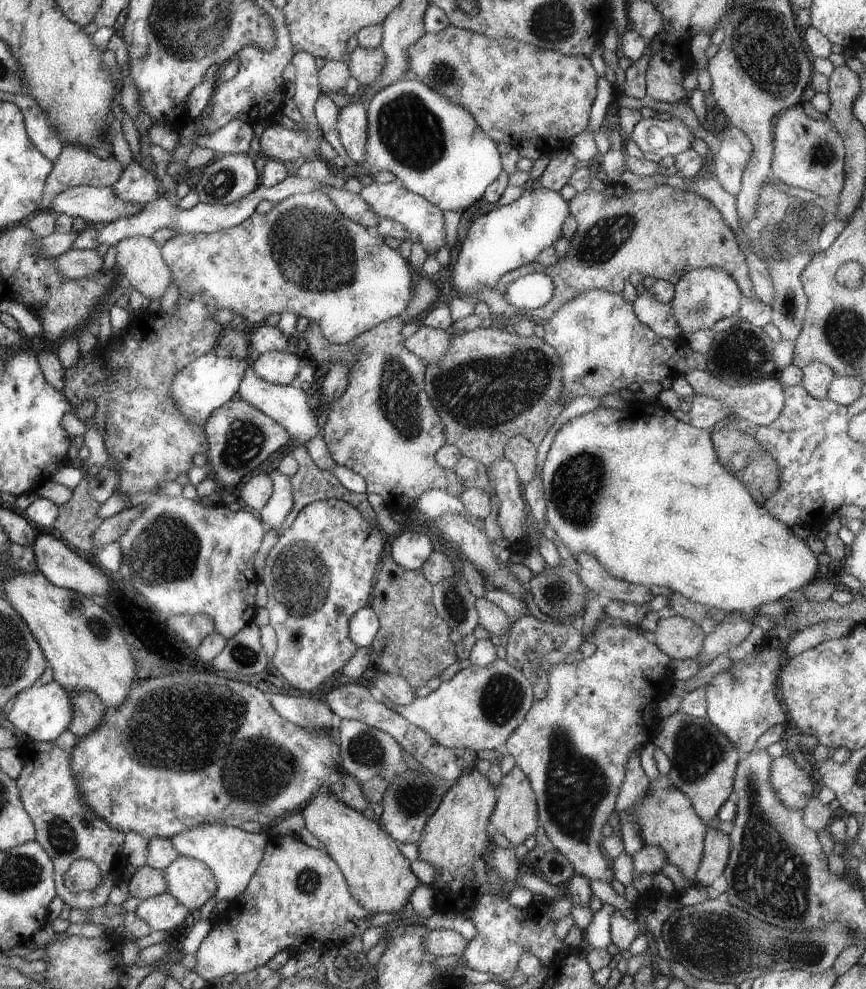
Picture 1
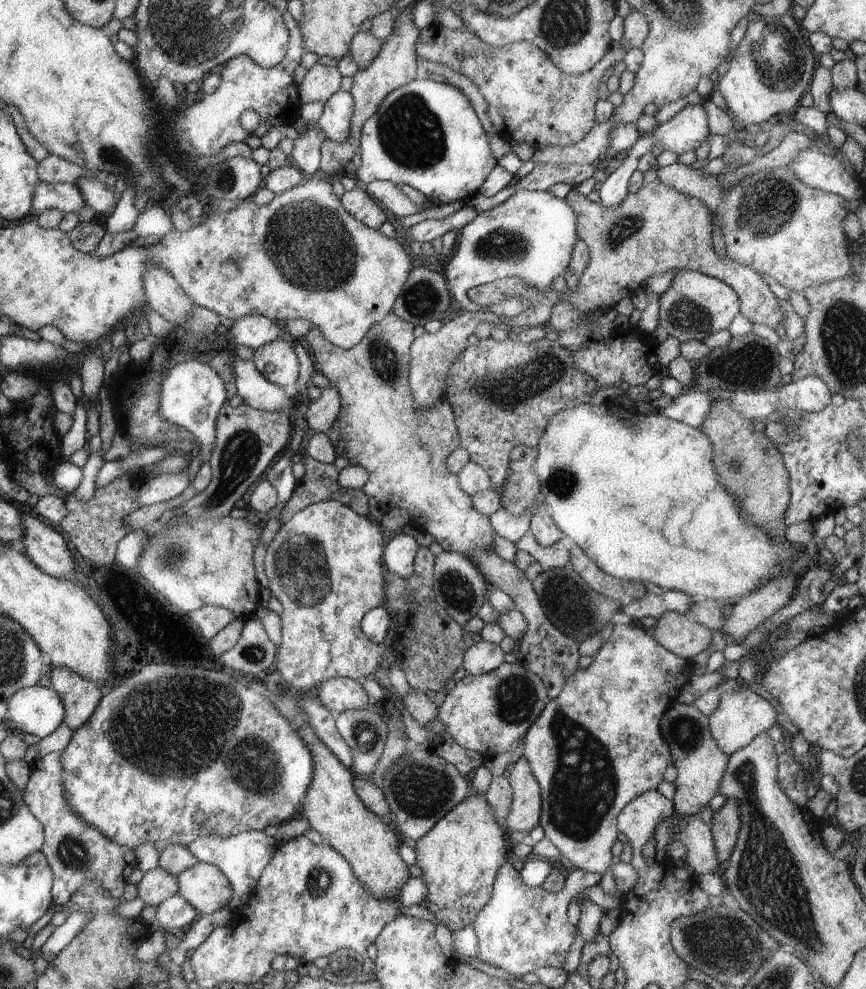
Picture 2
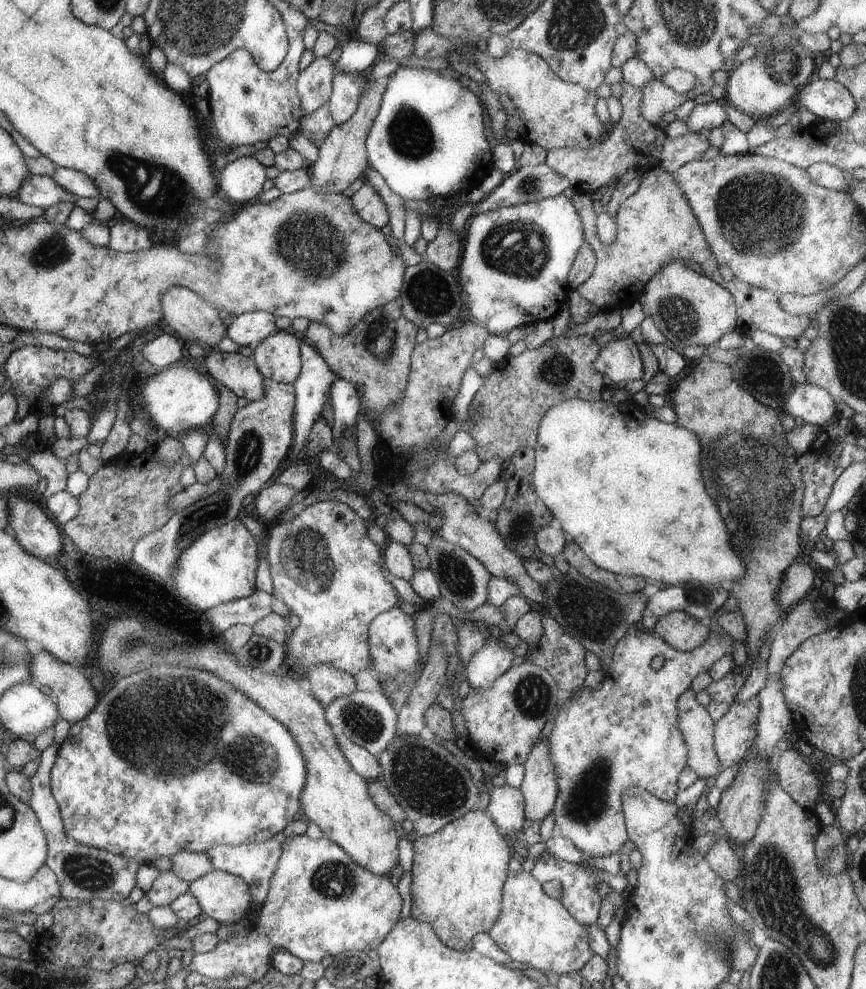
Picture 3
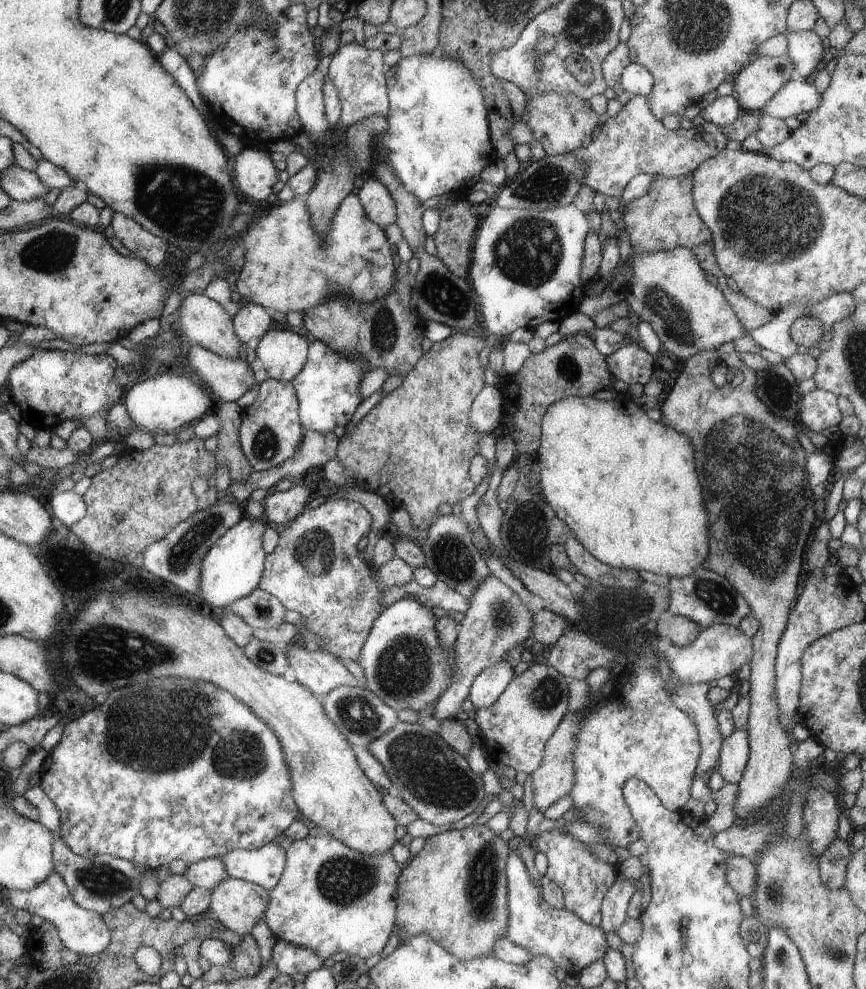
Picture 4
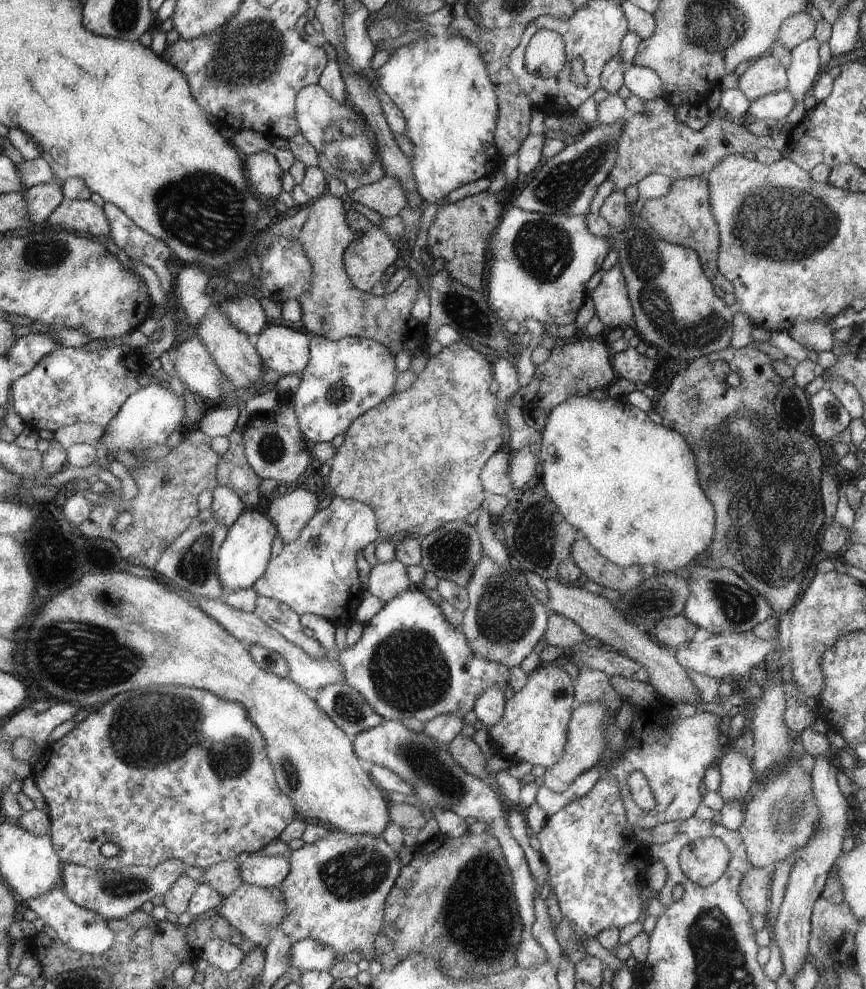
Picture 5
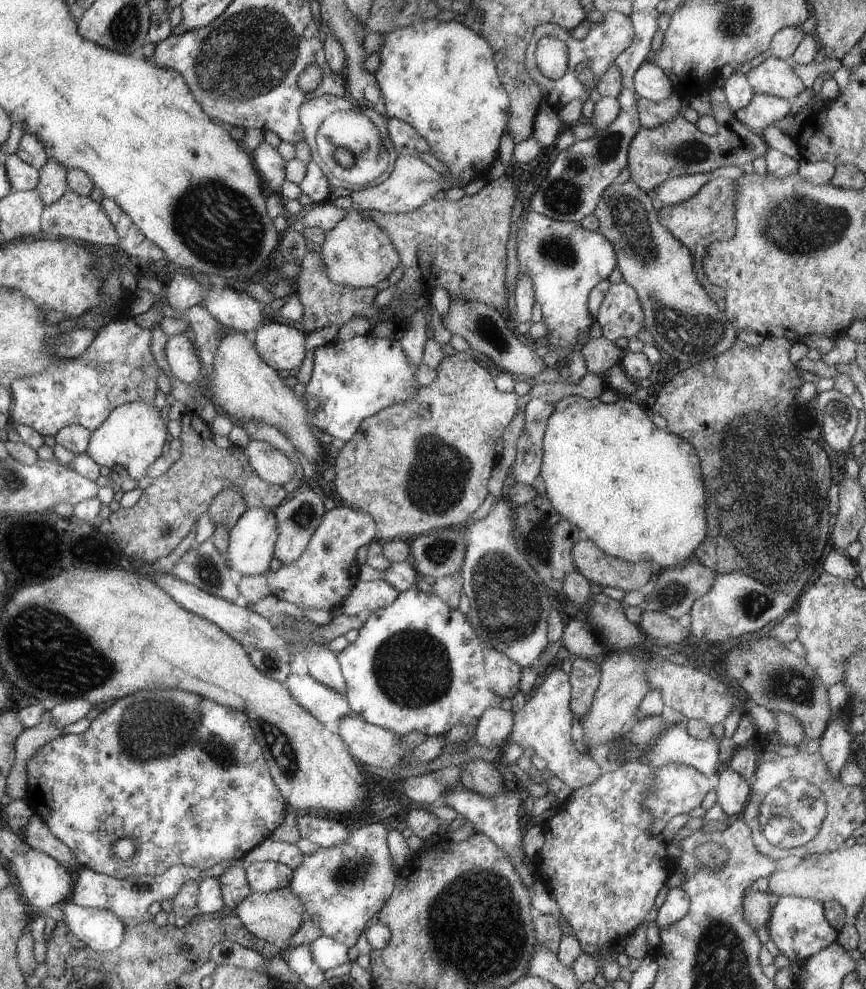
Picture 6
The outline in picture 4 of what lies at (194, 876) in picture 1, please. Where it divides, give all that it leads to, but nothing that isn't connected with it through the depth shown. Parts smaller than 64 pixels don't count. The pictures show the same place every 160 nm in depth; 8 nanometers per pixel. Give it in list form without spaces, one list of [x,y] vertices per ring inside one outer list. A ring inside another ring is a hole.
[[[231,876],[210,892],[212,903],[209,911],[224,923],[226,929],[243,936],[250,935],[260,919],[264,920],[271,894],[262,885]]]

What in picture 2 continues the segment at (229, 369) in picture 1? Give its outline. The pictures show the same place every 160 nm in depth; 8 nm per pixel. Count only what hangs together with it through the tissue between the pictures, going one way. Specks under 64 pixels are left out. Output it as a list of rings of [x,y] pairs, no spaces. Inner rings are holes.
[[[199,361],[180,362],[168,366],[167,373],[161,382],[160,408],[164,420],[173,425],[188,429],[200,443],[199,457],[189,461],[191,480],[202,464],[210,462],[217,442],[217,420],[224,403],[228,402],[226,385],[222,377],[209,364]]]

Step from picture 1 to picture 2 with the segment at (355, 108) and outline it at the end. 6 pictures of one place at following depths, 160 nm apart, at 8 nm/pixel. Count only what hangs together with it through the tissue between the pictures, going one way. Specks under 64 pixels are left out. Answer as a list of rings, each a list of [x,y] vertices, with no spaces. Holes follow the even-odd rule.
[[[340,89],[328,99],[317,122],[306,121],[306,125],[316,125],[322,129],[326,138],[342,142],[350,132],[354,105],[353,96]]]

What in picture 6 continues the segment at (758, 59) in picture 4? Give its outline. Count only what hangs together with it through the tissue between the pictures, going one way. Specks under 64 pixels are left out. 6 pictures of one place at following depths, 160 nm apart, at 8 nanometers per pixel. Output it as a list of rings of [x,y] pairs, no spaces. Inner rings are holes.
[[[769,57],[746,74],[756,93],[764,93],[793,102],[805,90],[798,73],[787,59]]]

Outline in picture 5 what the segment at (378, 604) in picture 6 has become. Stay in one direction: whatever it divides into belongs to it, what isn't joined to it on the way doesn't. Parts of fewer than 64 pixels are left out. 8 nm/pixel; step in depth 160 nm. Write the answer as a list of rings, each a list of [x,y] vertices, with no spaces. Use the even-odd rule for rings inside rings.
[[[396,560],[378,563],[364,578],[366,589],[384,603],[396,598],[402,591],[413,588],[406,566]]]

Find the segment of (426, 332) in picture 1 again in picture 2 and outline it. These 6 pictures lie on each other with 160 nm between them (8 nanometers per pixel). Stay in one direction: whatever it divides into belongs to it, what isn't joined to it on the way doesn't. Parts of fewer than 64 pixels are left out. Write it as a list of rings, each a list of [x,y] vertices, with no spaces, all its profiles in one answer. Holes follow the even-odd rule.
[[[488,310],[475,313],[462,311],[454,316],[447,316],[438,332],[424,333],[412,341],[410,345],[409,387],[415,405],[420,411],[430,408],[437,400],[444,399],[448,371],[455,360],[470,346],[468,338],[472,334],[476,334],[477,328],[482,323],[500,325],[500,316],[490,313]]]

